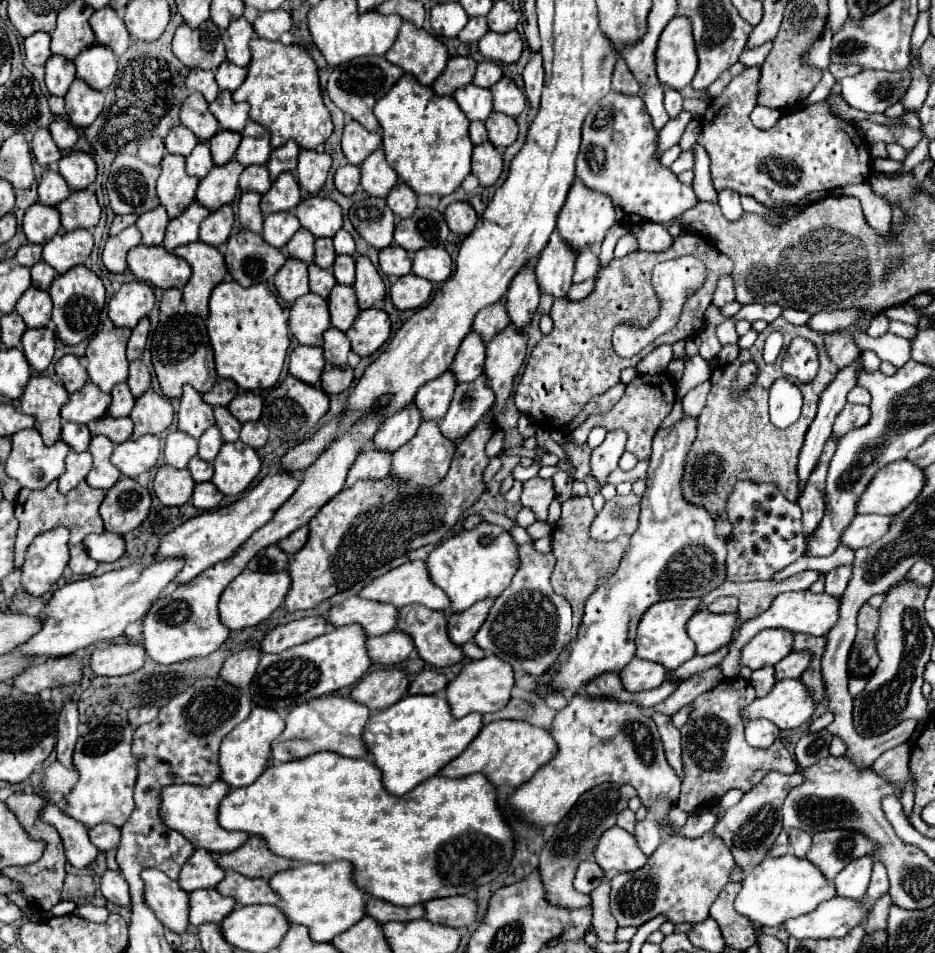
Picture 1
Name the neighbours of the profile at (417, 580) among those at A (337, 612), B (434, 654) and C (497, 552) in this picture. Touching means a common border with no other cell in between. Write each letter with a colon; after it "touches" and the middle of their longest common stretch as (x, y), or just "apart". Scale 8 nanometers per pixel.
A: touches (379, 602)
B: touches (423, 606)
C: touches (437, 586)

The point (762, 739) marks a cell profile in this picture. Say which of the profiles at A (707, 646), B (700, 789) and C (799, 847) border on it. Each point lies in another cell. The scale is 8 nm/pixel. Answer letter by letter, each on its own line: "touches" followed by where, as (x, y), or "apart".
A: apart
B: touches (754, 746)
C: apart

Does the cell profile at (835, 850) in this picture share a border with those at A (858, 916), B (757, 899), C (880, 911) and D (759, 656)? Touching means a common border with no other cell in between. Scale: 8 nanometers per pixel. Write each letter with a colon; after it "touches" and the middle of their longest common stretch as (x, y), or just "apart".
A: apart
B: touches (818, 869)
C: apart
D: apart

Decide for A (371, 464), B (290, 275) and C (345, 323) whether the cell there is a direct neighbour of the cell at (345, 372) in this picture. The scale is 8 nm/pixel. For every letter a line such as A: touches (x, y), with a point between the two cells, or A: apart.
A: apart
B: apart
C: apart

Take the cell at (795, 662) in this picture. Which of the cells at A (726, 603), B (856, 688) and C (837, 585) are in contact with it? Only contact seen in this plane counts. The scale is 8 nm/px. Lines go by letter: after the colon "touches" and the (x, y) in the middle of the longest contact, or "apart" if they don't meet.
A: apart
B: apart
C: apart

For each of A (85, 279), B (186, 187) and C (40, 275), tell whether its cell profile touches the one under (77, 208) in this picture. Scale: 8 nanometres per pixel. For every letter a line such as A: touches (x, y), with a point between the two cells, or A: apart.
A: apart
B: apart
C: apart

